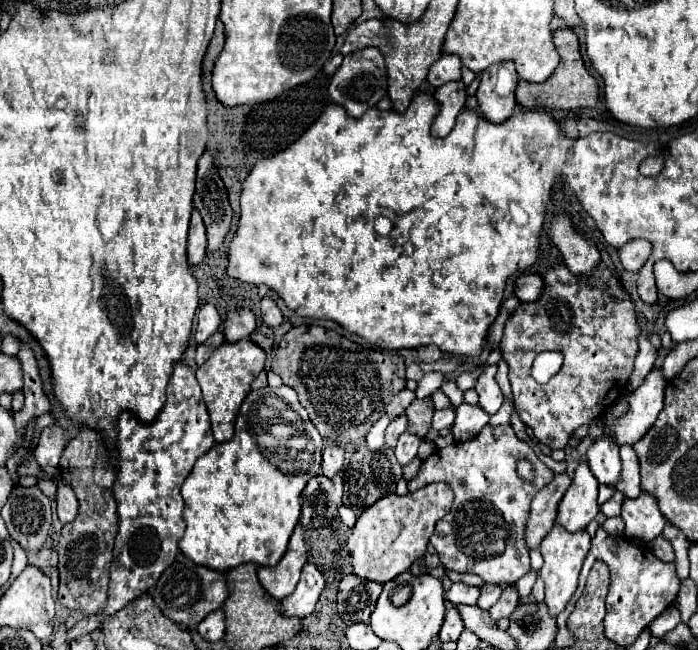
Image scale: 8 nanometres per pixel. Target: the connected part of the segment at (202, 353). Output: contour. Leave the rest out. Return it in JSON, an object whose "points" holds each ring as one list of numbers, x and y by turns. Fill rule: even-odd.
{"points":[[216,332,214,336,210,336,204,344,198,344,198,348,196,348,196,364,198,366,202,366,208,358,210,358,210,354,220,346,220,344,224,344,224,334,222,332]]}

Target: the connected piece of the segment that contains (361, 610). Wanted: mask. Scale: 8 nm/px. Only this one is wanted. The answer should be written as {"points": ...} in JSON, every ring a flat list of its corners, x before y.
{"points":[[348,574,338,586,338,614,346,624,368,622,376,600,382,592,382,584]]}

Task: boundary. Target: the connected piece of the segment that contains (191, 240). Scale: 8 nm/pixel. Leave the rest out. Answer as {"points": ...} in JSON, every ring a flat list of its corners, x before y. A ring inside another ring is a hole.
{"points":[[194,210,192,220,190,220,190,230,188,230,188,262,190,266,196,266,204,260,206,256,206,232,200,214]]}

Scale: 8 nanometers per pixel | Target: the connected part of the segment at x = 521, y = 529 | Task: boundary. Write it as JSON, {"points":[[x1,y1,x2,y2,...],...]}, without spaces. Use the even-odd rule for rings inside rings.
{"points":[[510,424,484,426,482,432,470,442,452,442,434,450,422,464,416,478,408,482,408,492,432,484,444,482,452,486,454,502,450,512,438,520,430,544,436,548,444,568,454,572,472,572,486,584,514,584,530,570,528,546,526,546,526,520,530,516,530,502,534,494,554,478,554,472,546,468,534,454,534,450,522,442],[518,460,530,460,536,470,534,482,524,482,516,474]]}

